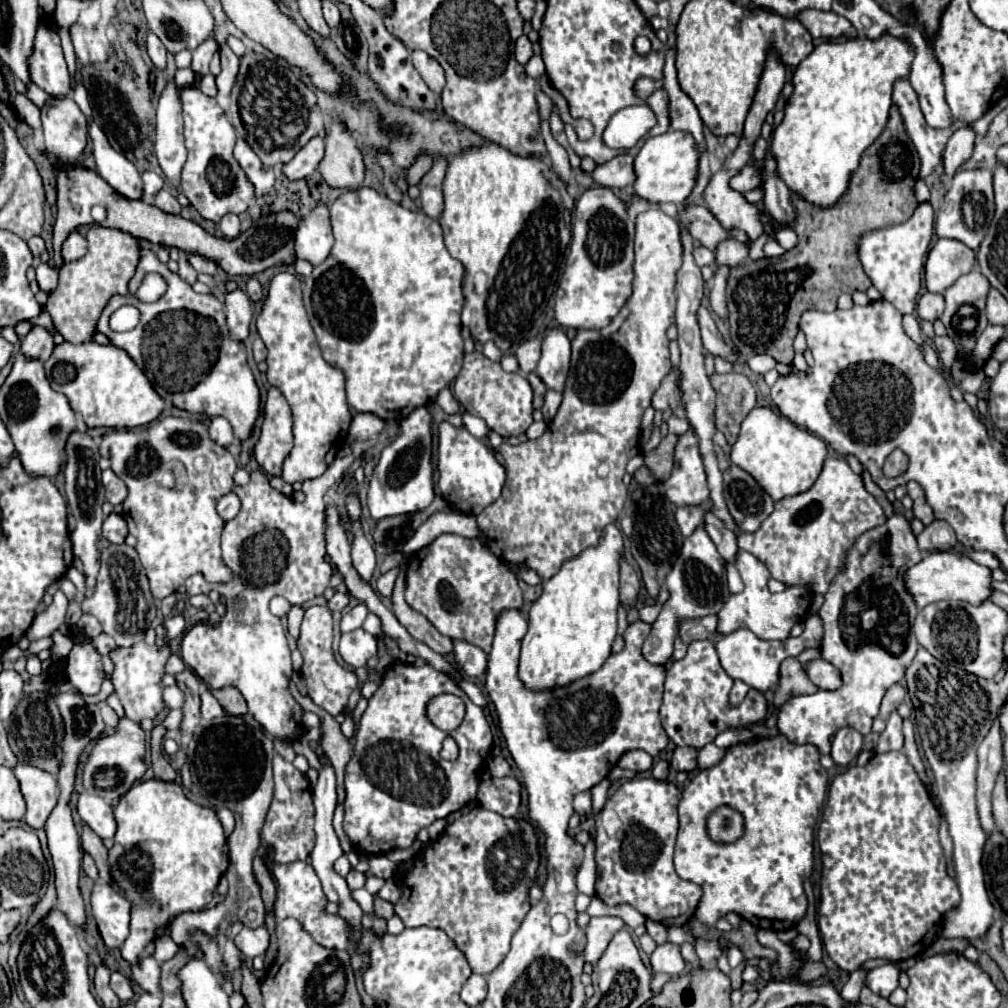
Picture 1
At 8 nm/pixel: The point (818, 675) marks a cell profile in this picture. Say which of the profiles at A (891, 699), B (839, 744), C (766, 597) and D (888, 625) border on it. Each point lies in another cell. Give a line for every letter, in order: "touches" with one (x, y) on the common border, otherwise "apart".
A: apart
B: apart
C: apart
D: touches (840, 675)

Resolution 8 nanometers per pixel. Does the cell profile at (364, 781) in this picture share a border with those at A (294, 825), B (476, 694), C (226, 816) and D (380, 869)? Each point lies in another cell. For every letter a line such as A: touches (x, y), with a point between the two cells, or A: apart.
A: apart
B: touches (468, 696)
C: apart
D: touches (378, 854)

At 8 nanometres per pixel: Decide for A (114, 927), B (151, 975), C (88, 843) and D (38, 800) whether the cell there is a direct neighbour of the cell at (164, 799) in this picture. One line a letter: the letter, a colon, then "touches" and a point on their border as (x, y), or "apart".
A: touches (129, 913)
B: touches (135, 962)
C: touches (107, 868)
D: apart

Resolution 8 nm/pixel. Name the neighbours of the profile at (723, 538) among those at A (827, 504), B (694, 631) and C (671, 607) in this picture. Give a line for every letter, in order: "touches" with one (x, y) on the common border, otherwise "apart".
A: touches (737, 541)
B: apart
C: touches (714, 544)

